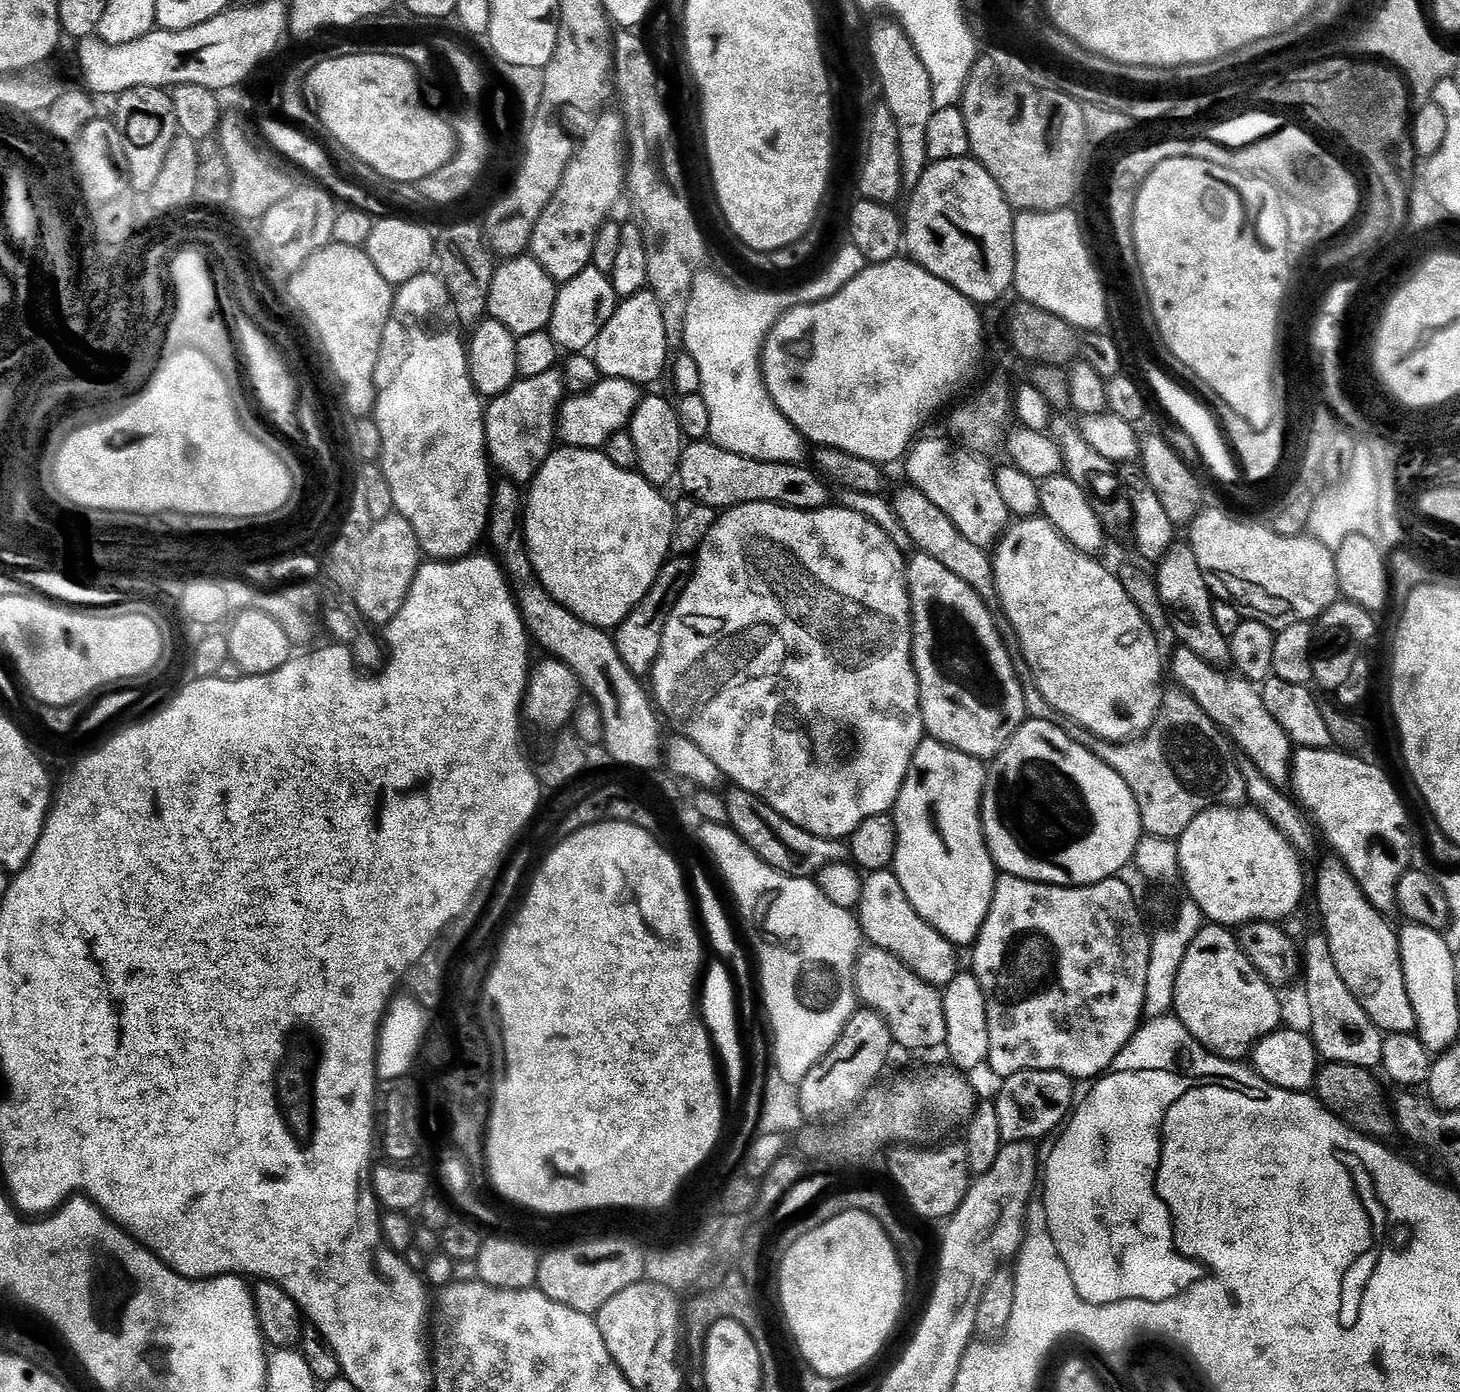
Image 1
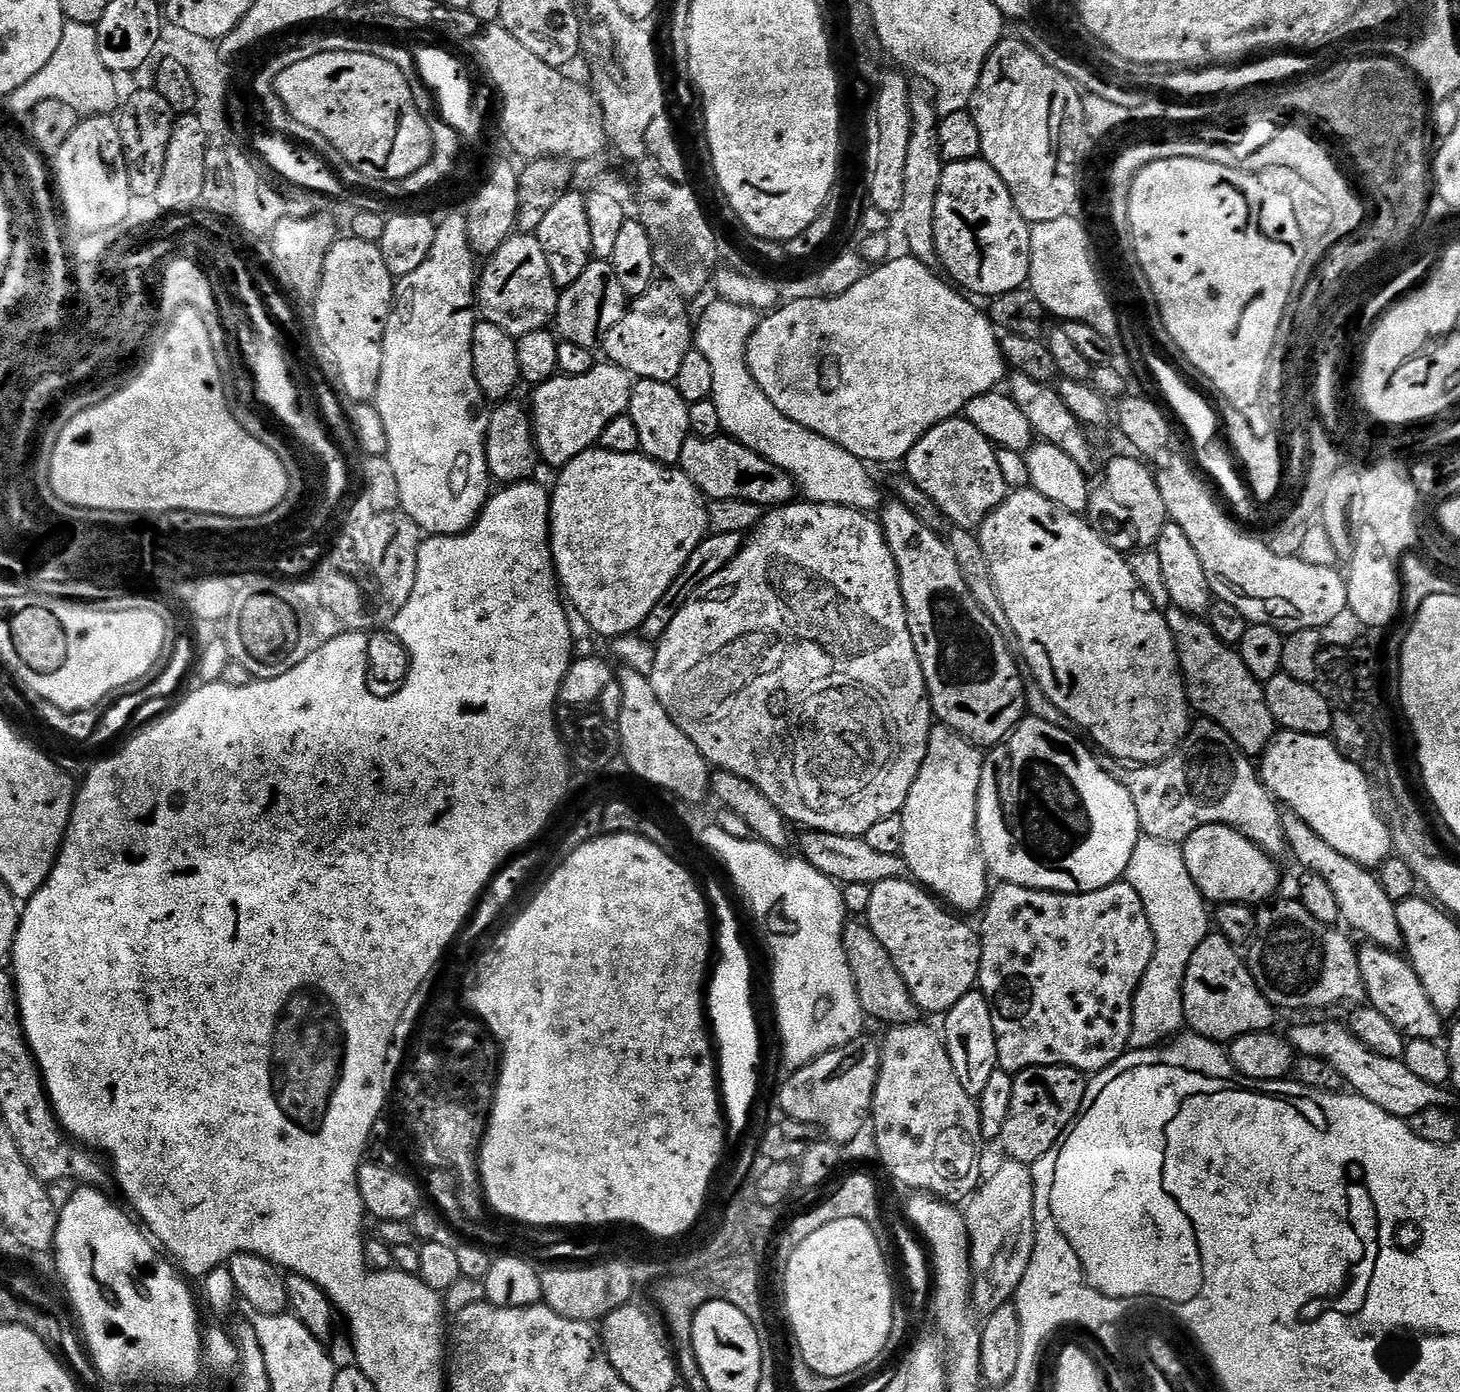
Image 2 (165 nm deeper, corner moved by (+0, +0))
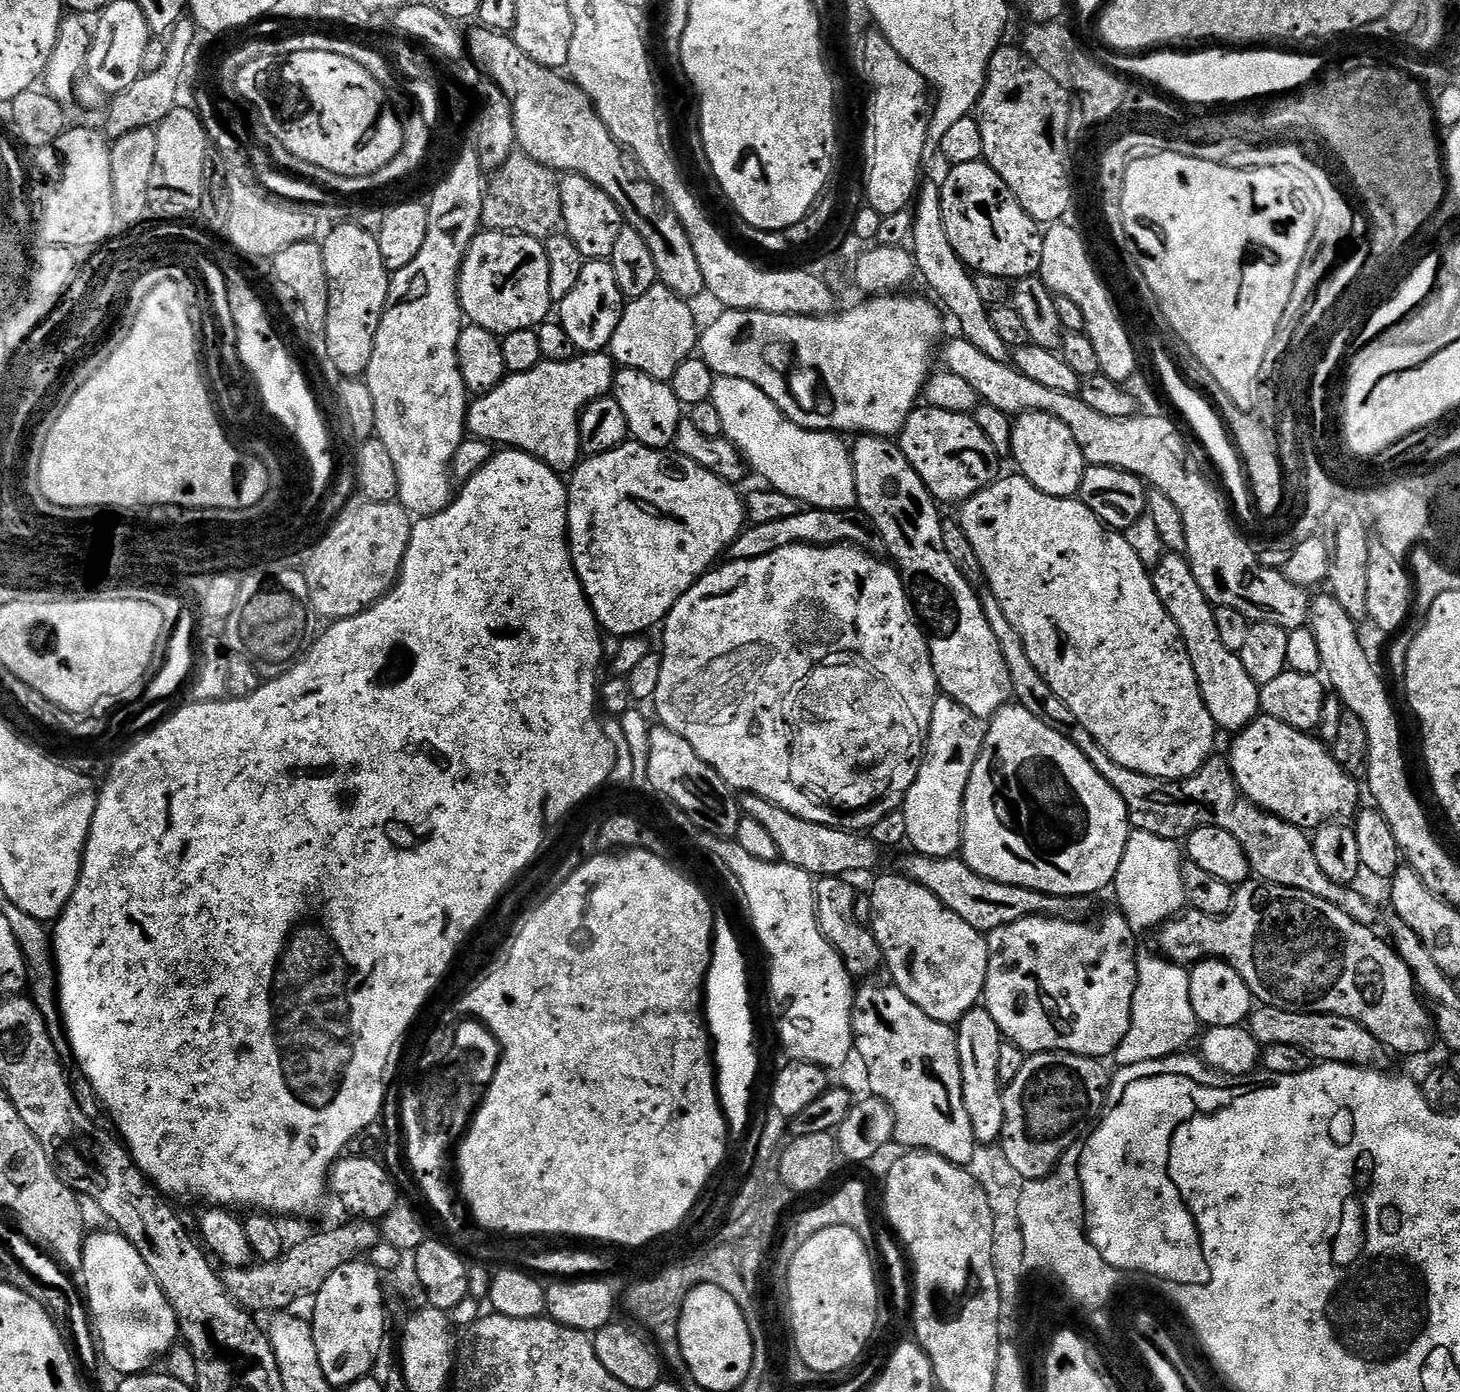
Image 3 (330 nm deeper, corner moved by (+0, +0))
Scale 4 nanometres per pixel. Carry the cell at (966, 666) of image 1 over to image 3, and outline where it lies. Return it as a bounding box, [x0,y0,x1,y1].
[850,435,1013,722]

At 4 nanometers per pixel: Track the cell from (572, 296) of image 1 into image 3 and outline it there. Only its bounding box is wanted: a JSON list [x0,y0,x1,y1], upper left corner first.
[558,260,625,353]

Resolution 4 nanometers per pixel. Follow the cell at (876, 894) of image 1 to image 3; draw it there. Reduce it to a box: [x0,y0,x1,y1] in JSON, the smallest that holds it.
[870,874,988,1025]

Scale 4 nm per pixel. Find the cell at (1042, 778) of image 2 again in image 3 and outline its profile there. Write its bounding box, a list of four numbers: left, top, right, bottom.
[962,702,1130,897]

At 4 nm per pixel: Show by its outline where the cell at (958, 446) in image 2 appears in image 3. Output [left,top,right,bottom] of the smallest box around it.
[898,407,1002,506]

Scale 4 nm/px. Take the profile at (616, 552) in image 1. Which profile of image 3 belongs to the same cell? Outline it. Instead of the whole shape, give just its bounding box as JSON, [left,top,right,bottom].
[567,442,746,638]

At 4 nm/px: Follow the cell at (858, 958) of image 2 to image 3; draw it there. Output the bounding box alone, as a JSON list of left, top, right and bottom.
[815,876,884,978]

